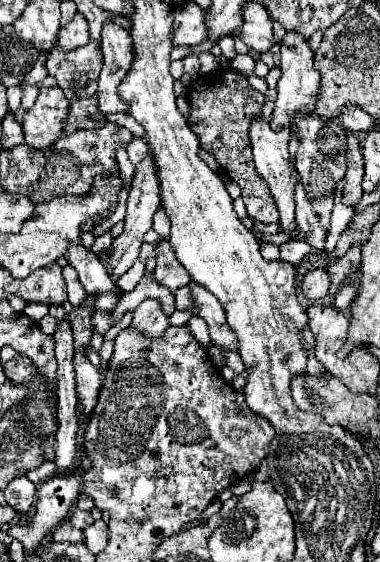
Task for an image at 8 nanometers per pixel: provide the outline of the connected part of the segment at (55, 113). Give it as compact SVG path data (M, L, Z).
M41 87L35 105L23 117L25 143L33 149L47 149L63 133L63 123L69 113L69 101L55 87Z

